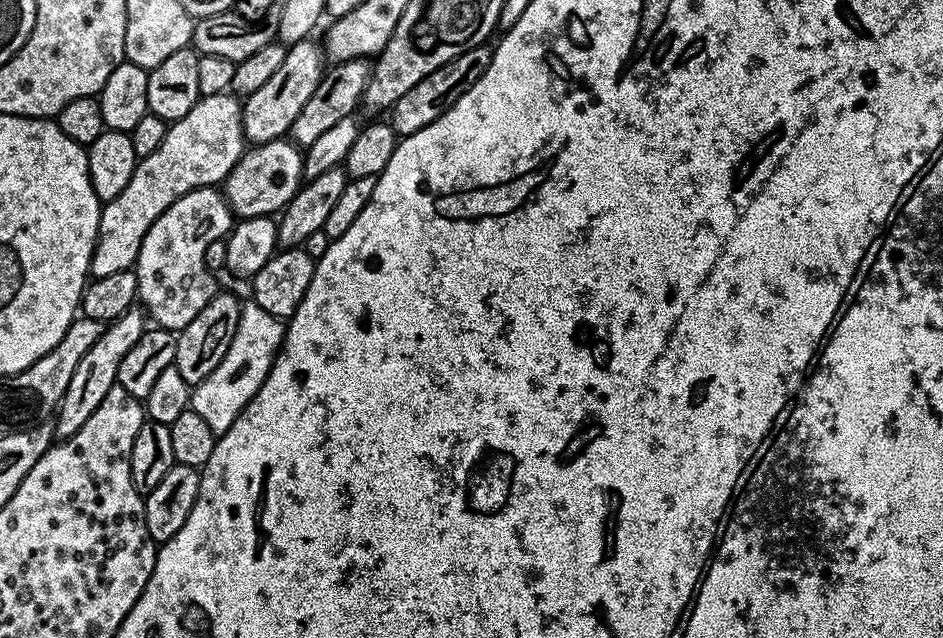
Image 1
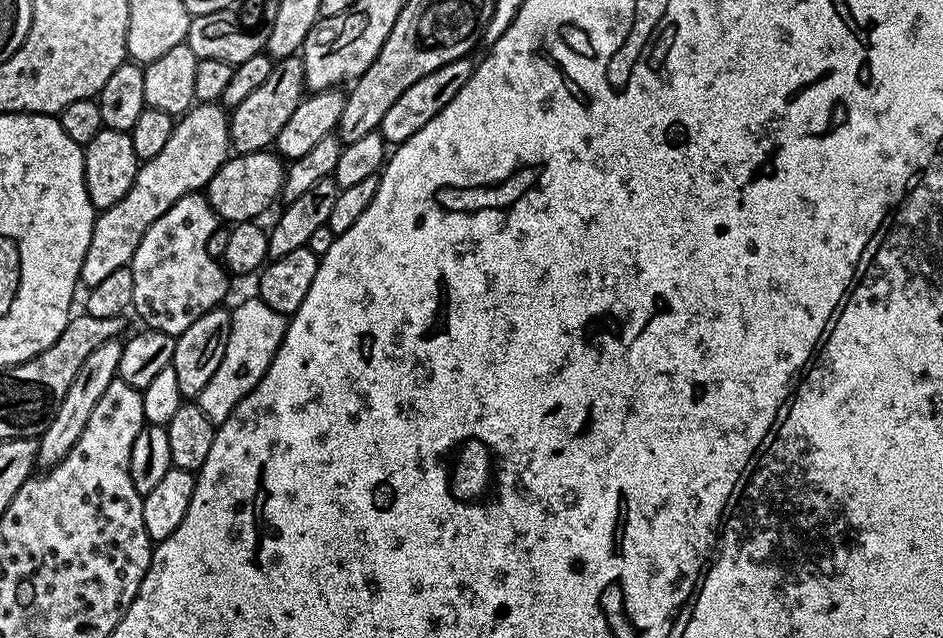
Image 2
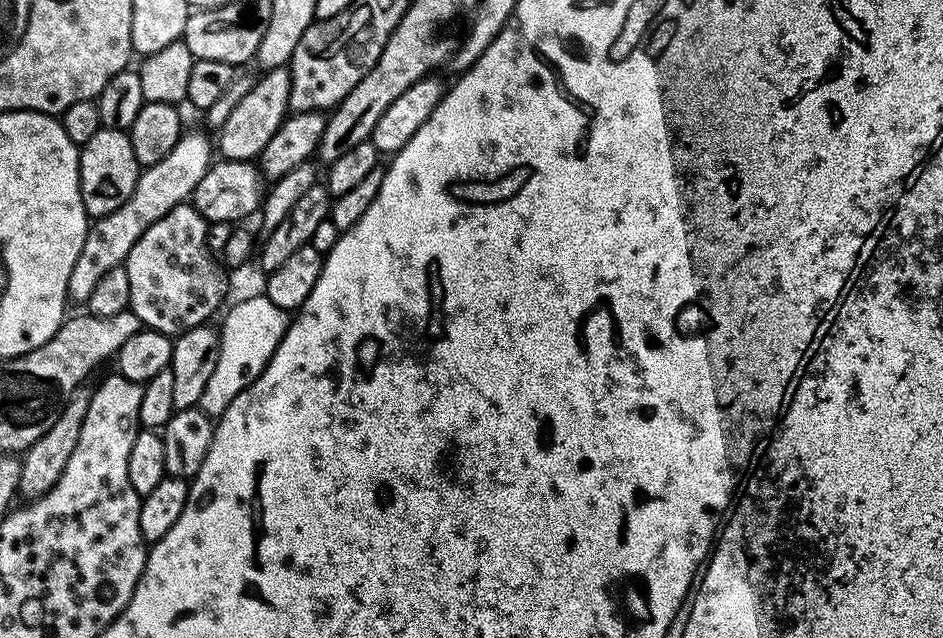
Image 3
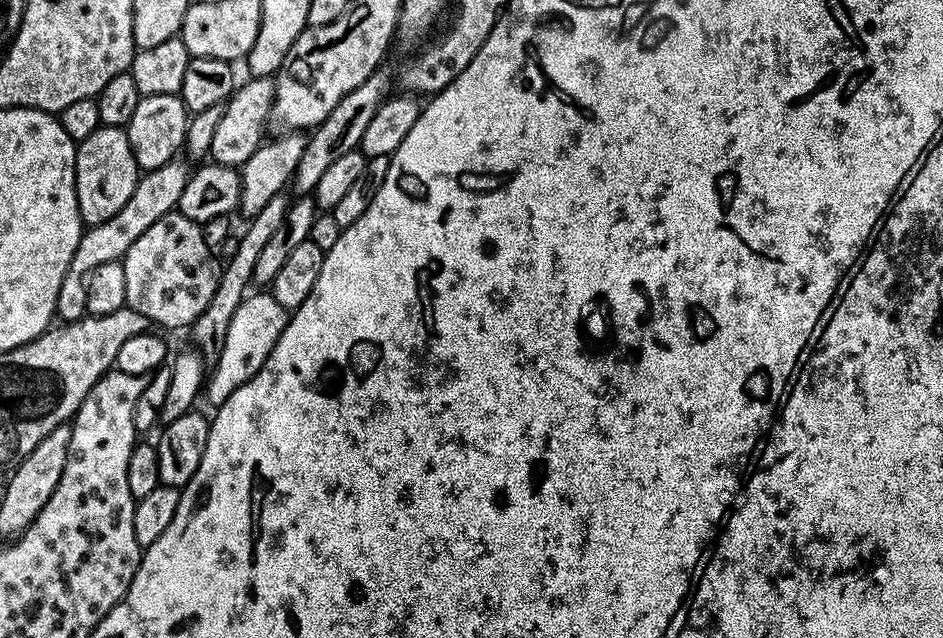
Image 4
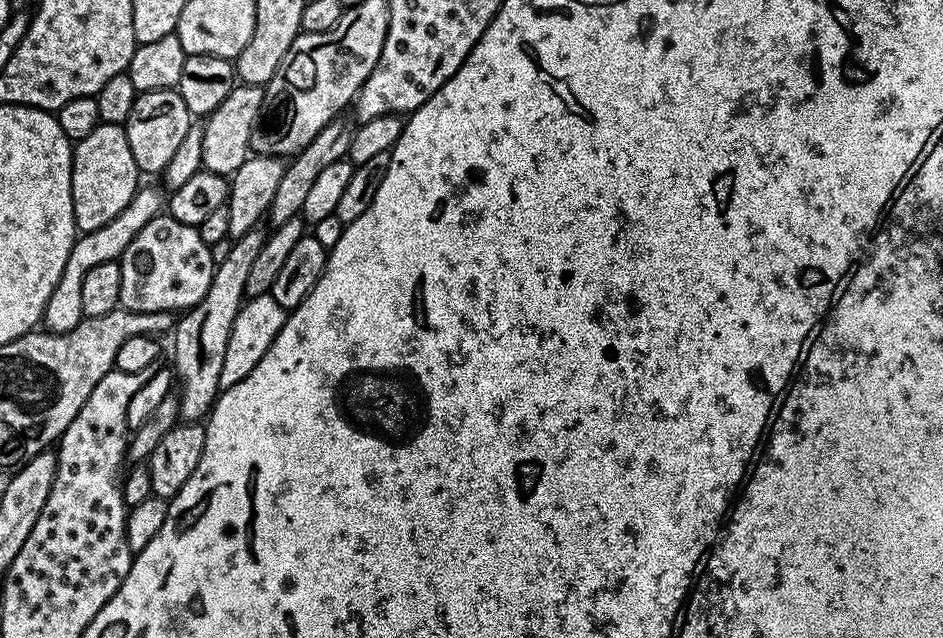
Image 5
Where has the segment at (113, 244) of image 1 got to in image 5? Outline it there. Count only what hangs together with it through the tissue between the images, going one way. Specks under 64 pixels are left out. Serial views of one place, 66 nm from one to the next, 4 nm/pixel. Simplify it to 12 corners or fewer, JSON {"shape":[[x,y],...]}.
{"shape":[[137,187],[106,226],[77,235],[44,307],[47,331],[84,319],[82,278],[119,260],[165,211],[165,193]]}

